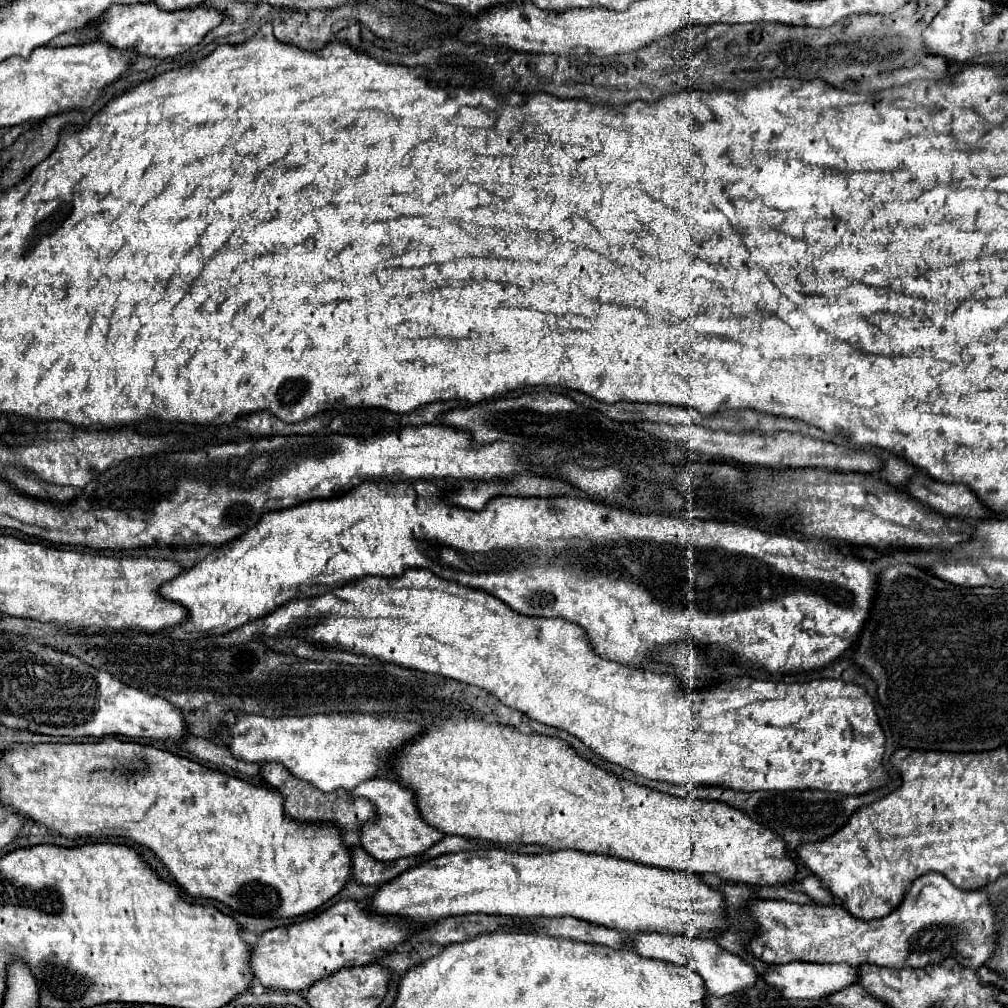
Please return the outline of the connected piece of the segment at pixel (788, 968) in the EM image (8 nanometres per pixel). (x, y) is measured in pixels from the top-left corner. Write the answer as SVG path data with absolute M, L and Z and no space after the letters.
M791 961L787 965L771 965L767 967L767 971L763 973L765 983L769 983L771 987L779 989L779 993L785 999L819 999L825 997L829 993L835 993L851 983L857 981L857 967L851 965L803 965L801 961Z

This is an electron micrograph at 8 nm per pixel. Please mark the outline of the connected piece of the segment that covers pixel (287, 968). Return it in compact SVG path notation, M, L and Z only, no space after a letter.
M339 901L311 919L261 933L259 941L251 949L249 969L253 977L271 991L301 993L317 979L323 979L343 967L367 965L385 953L395 951L395 947L407 939L411 927L415 925L401 919L381 919L379 915L367 913L363 903Z

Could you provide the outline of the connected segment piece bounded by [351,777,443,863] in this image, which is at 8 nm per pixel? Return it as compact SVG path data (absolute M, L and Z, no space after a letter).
M373 777L363 783L359 783L353 791L353 797L365 797L375 805L375 817L361 825L361 845L363 849L377 861L397 861L403 857L421 855L429 847L433 847L437 841L443 839L441 831L435 831L431 825L423 821L415 807L415 797L409 789L401 787L393 779L385 777Z

